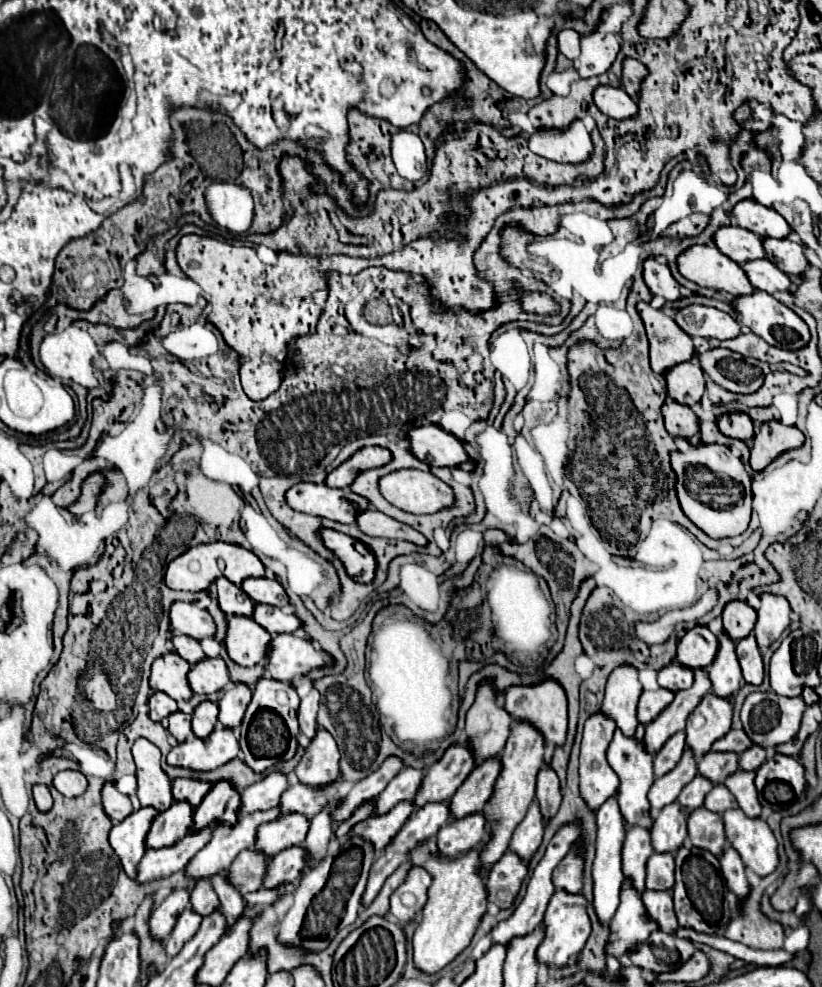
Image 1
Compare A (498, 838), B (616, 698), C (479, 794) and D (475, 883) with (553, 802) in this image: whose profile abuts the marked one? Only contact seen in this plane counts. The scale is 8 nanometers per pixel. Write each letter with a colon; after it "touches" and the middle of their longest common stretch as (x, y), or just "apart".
A: touches (536, 782)
B: apart
C: apart
D: apart

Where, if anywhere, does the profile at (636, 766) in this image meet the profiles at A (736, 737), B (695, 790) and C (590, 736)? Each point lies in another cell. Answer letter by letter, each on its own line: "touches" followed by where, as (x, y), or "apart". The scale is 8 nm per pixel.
A: apart
B: apart
C: touches (609, 762)

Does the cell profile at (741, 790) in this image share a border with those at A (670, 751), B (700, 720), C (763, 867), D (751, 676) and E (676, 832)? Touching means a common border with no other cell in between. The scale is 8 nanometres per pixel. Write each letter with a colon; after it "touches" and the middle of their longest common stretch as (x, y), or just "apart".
A: apart
B: apart
C: touches (745, 813)
D: apart
E: apart

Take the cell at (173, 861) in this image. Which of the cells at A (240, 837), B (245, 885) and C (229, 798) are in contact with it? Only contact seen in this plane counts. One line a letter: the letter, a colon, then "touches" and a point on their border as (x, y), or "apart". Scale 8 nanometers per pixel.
A: touches (202, 847)
B: apart
C: touches (203, 828)

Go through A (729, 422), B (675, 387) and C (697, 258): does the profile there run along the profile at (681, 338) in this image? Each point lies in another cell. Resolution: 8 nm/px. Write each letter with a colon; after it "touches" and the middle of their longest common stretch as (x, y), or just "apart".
A: apart
B: touches (676, 365)
C: apart

